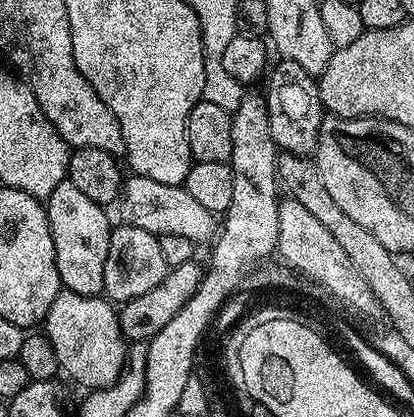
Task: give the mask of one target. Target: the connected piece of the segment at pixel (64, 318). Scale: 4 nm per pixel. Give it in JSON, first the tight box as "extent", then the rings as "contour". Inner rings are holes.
{"extent":[43,290,127,390],"contour":[[[62,290],[45,315],[43,332],[51,346],[55,346],[55,358],[59,358],[61,363],[60,371],[78,380],[85,390],[111,386],[123,370],[127,341],[117,321],[117,313],[118,309],[101,296],[84,296]]]}

